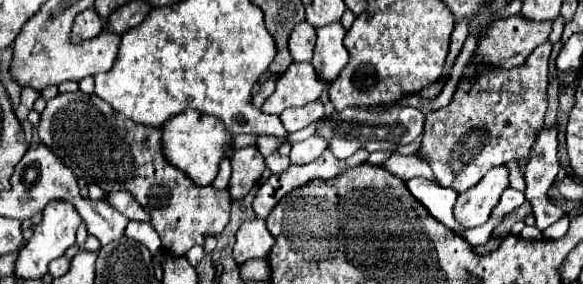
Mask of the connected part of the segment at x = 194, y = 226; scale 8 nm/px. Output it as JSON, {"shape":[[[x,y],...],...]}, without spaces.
{"shape":[[[72,92],[48,100],[38,126],[38,136],[56,156],[82,180],[106,192],[128,190],[152,216],[152,228],[162,240],[162,248],[184,256],[192,246],[204,244],[208,236],[218,236],[228,224],[230,196],[212,186],[196,188],[188,176],[172,166],[162,150],[162,130],[136,124],[112,110],[96,94]]]}

